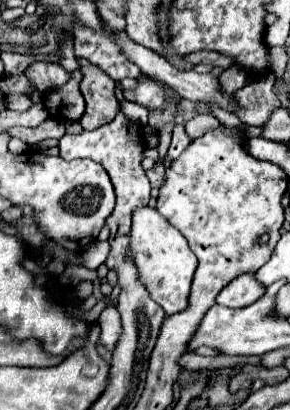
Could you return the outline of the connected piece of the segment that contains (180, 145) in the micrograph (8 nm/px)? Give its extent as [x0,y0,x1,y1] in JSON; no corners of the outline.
[168,125,192,157]

